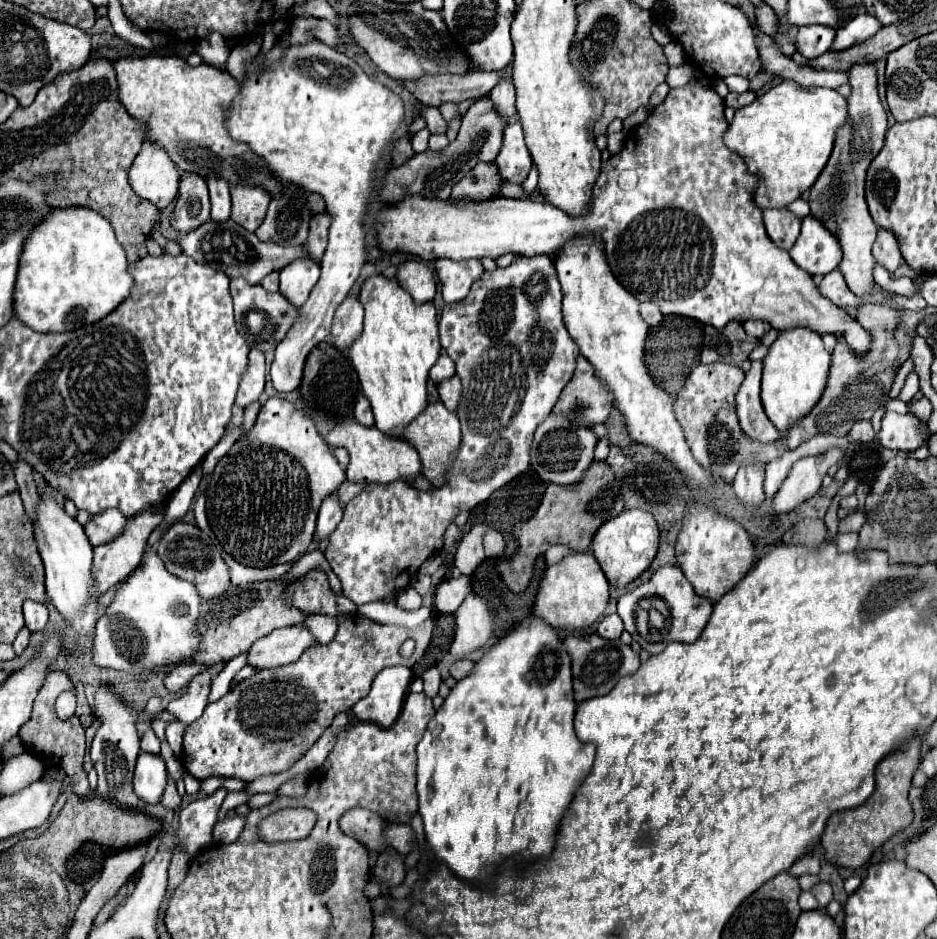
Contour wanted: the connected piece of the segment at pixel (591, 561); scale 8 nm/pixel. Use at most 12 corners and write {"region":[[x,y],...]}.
{"region":[[592,553],[542,577],[534,613],[582,631],[606,609],[610,585]]}

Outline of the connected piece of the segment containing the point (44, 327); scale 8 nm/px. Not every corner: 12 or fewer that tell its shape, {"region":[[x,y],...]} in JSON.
{"region":[[52,209],[18,263],[40,333],[100,321],[132,289],[110,223]]}

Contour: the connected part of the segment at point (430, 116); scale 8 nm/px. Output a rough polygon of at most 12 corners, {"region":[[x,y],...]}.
{"region":[[422,107],[430,133],[444,133],[446,121],[438,107]]}

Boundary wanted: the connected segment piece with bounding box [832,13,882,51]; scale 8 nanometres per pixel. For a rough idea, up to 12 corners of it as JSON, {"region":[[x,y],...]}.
{"region":[[858,13],[836,31],[832,51],[876,35],[874,15]]}

